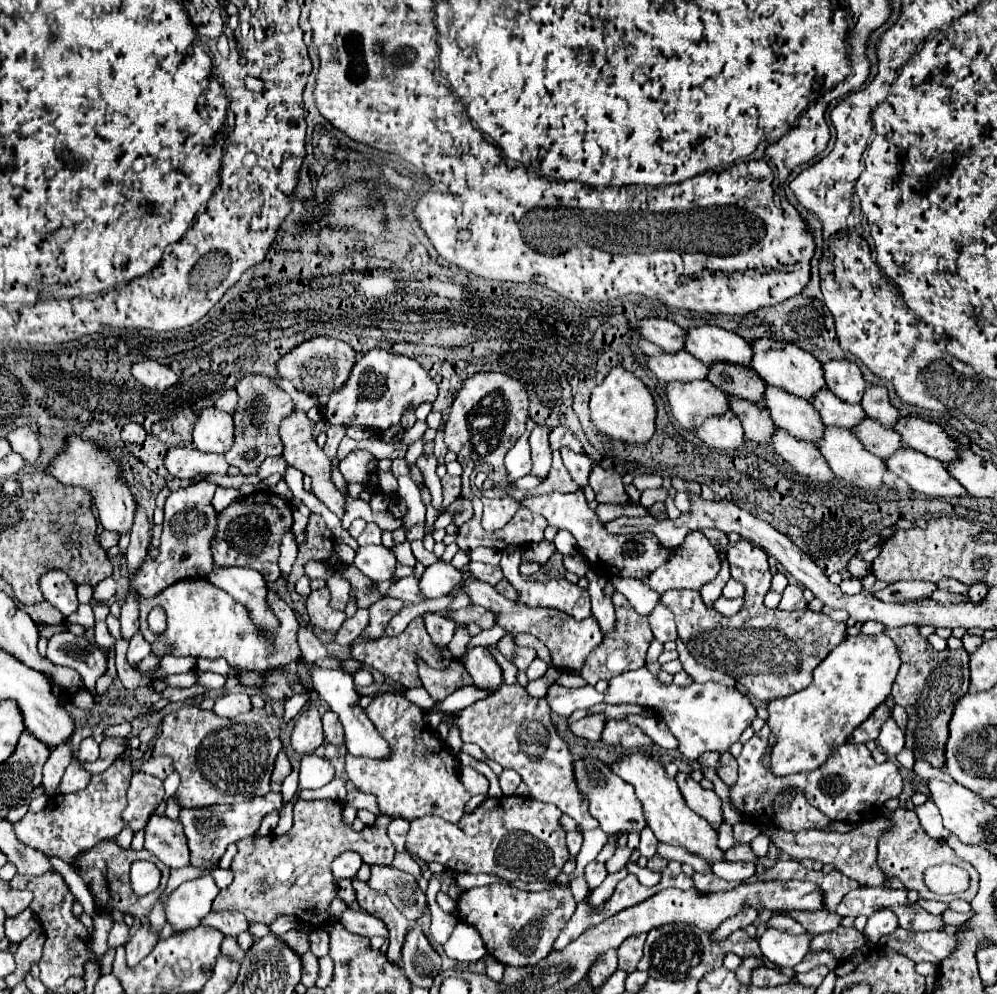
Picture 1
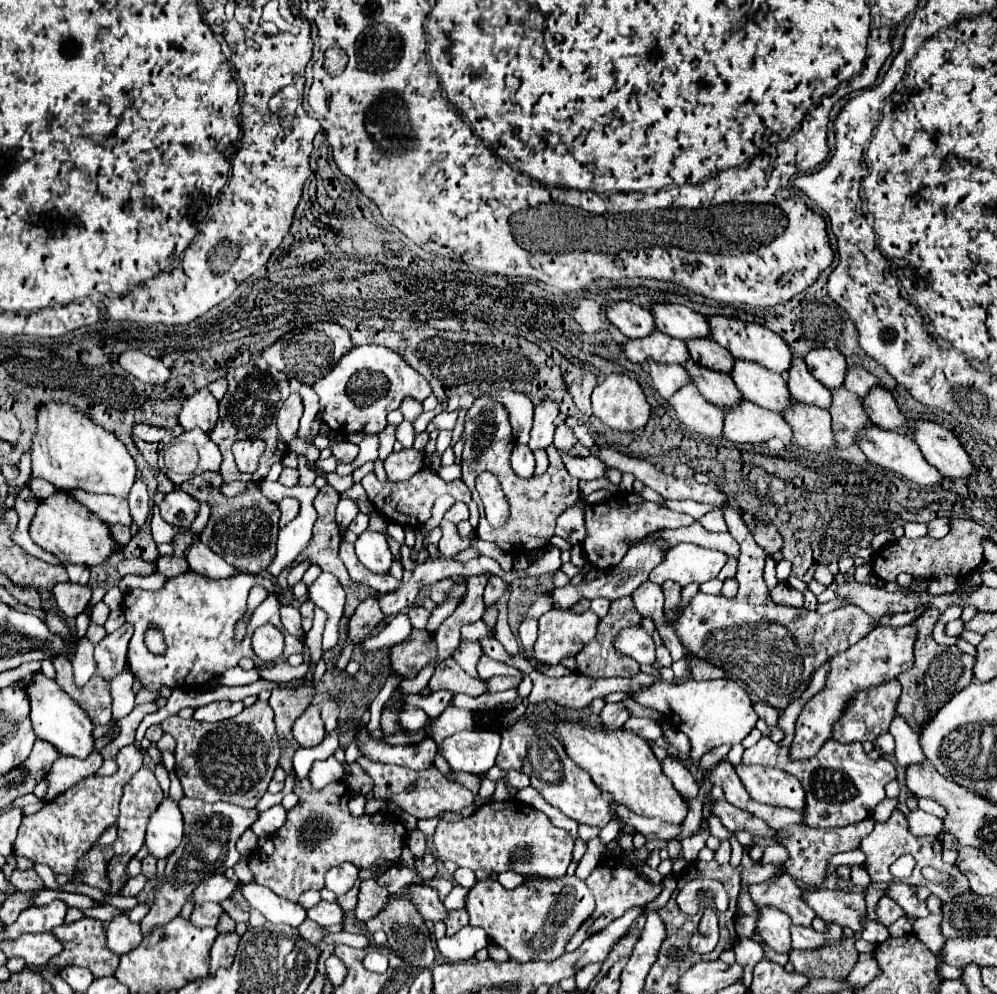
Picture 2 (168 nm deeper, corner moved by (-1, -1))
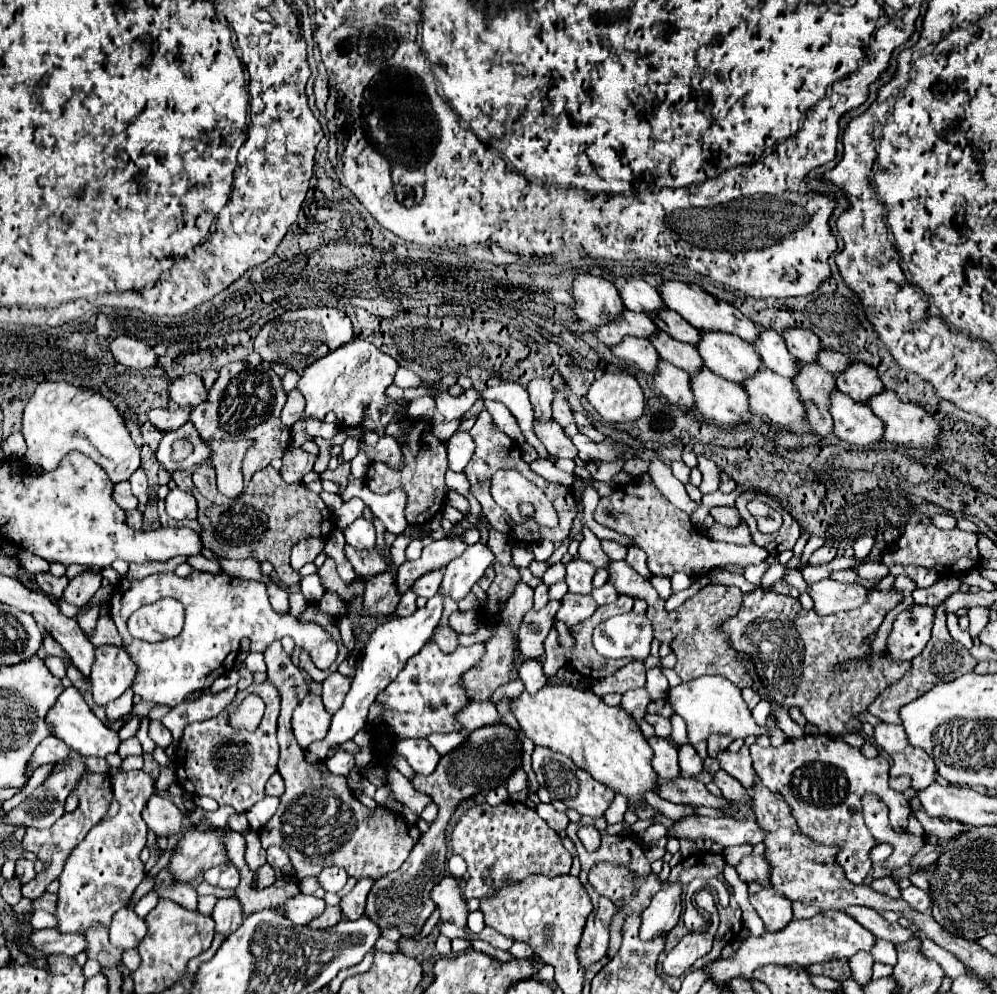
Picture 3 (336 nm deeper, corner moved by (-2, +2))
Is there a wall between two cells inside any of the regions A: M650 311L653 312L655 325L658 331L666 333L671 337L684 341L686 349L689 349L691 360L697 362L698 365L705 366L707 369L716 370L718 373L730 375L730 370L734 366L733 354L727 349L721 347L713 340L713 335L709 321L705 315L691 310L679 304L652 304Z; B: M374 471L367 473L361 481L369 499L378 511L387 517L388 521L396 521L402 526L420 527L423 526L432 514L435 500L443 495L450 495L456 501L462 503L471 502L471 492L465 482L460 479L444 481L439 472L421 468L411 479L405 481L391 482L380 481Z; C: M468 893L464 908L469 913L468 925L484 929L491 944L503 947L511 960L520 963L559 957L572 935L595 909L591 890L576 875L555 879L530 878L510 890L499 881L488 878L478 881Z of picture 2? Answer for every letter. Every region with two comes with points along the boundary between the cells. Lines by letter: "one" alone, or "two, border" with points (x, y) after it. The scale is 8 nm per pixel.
A: two, border (711, 340), (707, 337), (698, 337), (684, 342)
B: one
C: one

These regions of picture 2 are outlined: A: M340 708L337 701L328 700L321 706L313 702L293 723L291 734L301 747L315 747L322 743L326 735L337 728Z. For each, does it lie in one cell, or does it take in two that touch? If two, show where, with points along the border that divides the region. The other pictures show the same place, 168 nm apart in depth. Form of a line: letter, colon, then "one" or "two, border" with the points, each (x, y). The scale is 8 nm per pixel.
A: two, border (320, 706), (319, 715), (327, 734)

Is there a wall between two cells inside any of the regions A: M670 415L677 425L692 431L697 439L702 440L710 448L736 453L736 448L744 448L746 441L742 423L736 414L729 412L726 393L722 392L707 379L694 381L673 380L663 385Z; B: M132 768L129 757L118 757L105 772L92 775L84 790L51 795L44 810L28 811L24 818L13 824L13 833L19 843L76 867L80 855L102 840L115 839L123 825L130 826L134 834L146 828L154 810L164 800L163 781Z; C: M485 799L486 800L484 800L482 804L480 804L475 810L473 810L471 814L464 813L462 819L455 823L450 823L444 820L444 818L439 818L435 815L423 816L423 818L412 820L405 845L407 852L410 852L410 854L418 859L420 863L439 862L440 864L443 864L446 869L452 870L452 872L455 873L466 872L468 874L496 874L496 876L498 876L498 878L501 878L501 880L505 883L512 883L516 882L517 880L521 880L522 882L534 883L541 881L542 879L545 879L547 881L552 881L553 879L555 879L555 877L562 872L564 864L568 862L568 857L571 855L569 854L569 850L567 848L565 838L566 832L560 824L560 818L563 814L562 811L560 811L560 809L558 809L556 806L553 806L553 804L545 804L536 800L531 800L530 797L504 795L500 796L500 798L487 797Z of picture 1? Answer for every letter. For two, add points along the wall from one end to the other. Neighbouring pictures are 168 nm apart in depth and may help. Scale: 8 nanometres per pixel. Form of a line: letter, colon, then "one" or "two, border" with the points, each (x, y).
A: two, border (728, 411), (706, 416), (689, 429)
B: two, border (135, 771), (131, 775), (126, 790), (126, 803), (120, 812), (120, 819), (123, 824)
C: one

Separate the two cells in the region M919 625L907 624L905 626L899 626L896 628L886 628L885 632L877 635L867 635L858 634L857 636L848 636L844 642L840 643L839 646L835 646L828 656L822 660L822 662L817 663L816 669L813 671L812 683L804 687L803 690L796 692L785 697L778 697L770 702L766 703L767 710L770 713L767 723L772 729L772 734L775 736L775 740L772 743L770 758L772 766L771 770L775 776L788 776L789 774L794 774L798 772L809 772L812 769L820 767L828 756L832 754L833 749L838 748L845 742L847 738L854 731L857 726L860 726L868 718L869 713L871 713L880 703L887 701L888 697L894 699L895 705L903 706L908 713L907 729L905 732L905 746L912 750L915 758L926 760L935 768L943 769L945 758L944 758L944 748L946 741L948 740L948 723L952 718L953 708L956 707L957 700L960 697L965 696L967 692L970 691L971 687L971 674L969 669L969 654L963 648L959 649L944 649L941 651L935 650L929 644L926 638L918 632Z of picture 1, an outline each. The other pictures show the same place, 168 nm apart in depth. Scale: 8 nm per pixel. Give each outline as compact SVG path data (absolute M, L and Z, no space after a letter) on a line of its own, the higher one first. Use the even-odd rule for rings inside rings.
M907 624L896 628L886 628L884 635L894 640L901 659L901 666L896 675L889 697L894 699L895 705L903 706L908 713L907 729L905 732L905 746L912 750L915 758L926 760L935 768L943 769L945 758L944 748L948 740L948 723L952 718L953 708L957 700L970 691L971 674L969 669L969 654L963 648L935 650L926 638L918 632L919 625Z
M861 633L857 636L848 636L839 646L835 646L822 662L817 663L811 684L795 694L778 697L766 703L770 713L767 723L775 736L770 747L772 773L775 776L788 776L798 772L809 772L820 767L832 754L833 749L847 742L850 733L868 718L869 713L880 703L887 701L900 666L898 647L888 635Z

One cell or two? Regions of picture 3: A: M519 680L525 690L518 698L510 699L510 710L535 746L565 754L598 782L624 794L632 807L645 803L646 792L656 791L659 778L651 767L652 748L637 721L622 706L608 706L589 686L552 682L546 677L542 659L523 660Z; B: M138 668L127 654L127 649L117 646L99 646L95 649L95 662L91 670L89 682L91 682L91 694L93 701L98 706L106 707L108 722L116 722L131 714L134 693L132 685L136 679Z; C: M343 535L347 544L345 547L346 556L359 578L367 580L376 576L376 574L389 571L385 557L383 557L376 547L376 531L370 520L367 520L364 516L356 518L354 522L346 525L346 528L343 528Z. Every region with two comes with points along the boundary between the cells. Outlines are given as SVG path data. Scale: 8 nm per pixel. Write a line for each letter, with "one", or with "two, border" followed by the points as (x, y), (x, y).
A: two, border (551, 681), (534, 693), (525, 690)
B: two, border (130, 689), (127, 689), (110, 701), (106, 706)
C: two, border (347, 545), (352, 545), (358, 549), (375, 547)

